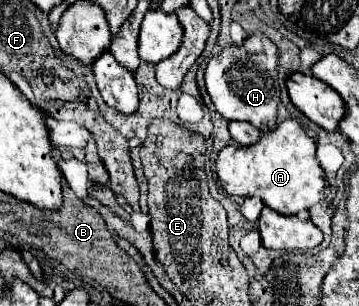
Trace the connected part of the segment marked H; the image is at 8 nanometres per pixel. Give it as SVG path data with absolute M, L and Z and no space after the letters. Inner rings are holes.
M250 34L240 46L226 46L218 56L214 56L204 72L206 90L212 104L226 120L246 120L230 122L230 136L238 144L254 144L262 132L258 128L276 128L276 108L280 104L280 78L278 78L278 46L270 42L264 34Z

